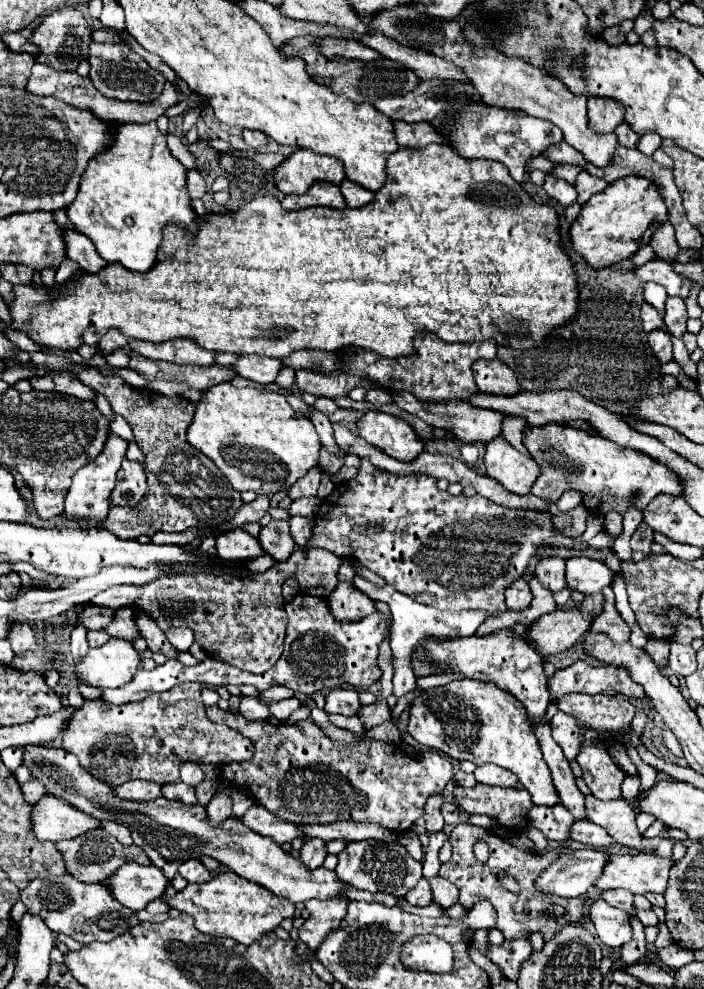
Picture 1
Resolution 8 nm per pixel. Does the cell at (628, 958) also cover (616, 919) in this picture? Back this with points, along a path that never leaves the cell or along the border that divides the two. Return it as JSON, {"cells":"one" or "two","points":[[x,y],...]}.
{"cells":"two","points":[[618,951],[623,947],[623,944],[626,944],[627,942],[630,942],[632,940],[632,926],[630,923],[630,913]]}

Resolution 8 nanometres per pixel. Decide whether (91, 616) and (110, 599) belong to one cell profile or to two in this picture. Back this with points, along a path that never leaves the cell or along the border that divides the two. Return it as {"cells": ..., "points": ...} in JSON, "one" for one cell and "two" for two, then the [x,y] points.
{"cells":"two","points":[[91,604],[99,605],[100,607],[115,609]]}

